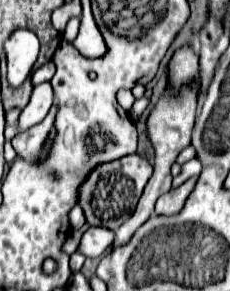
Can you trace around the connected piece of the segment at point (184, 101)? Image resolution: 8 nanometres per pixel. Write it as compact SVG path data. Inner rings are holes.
M193 83L189 89L183 89L177 97L171 97L167 91L165 95L159 99L159 103L155 105L155 109L151 111L149 119L147 119L147 131L149 131L149 139L153 143L153 149L155 149L155 165L153 165L153 177L149 179L141 199L139 199L139 205L135 209L135 213L117 229L115 233L115 243L113 247L119 249L123 245L127 245L131 241L131 237L135 235L135 231L153 215L153 209L155 209L155 201L167 193L171 189L171 165L175 163L177 155L191 145L191 129L193 129L193 123L195 123L195 109L197 109L197 103L195 103L195 87L197 83Z

